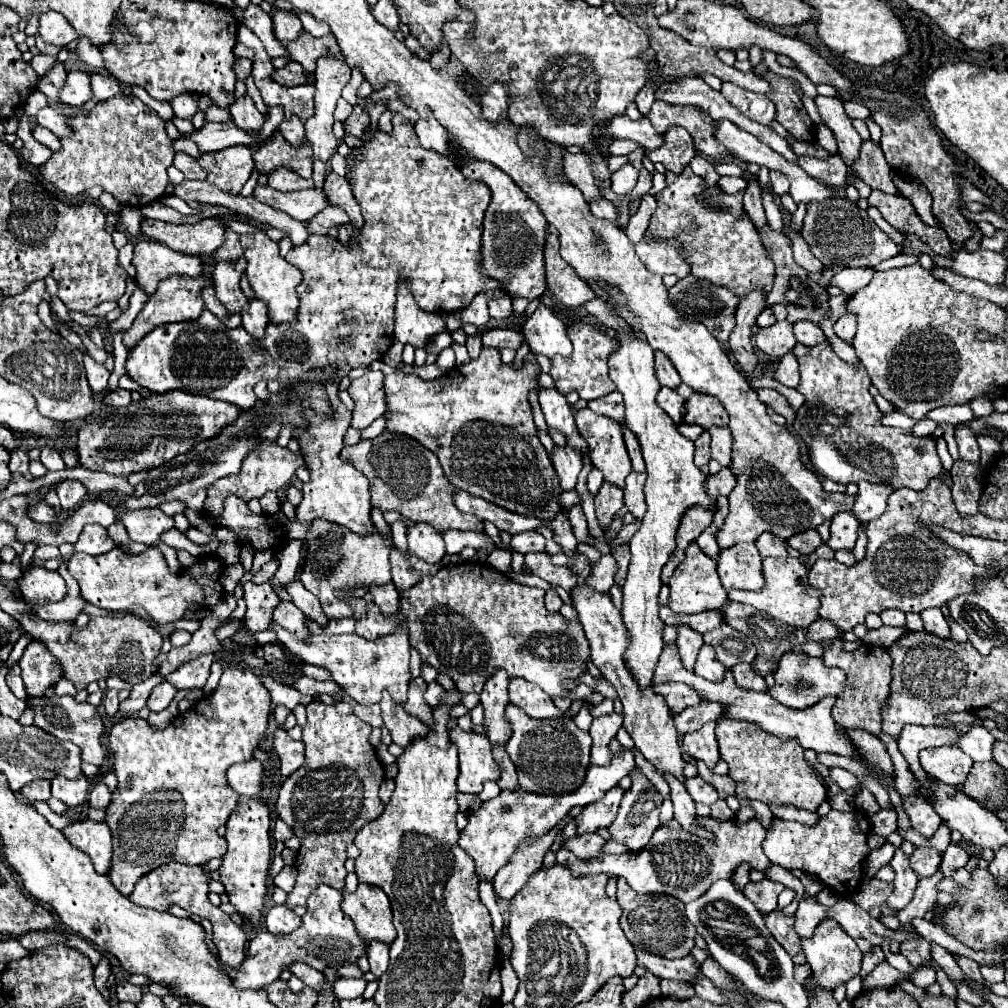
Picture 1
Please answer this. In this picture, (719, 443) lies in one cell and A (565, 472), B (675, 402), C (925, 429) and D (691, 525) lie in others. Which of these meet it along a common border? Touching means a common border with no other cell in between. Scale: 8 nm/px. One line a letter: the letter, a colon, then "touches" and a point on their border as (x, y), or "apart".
A: apart
B: apart
C: apart
D: apart

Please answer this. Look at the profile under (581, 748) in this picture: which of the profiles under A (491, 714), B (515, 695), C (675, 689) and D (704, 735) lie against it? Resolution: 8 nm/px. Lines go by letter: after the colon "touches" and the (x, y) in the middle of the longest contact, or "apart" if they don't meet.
A: touches (508, 722)
B: touches (534, 717)
C: apart
D: apart

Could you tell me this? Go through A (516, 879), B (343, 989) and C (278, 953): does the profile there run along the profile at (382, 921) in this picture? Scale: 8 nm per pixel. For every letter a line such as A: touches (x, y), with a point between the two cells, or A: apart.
A: apart
B: apart
C: touches (352, 921)

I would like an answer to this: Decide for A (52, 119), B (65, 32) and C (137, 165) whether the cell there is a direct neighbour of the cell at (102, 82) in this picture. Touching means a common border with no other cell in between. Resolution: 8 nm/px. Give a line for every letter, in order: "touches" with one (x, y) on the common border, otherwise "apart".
A: apart
B: apart
C: touches (111, 97)

